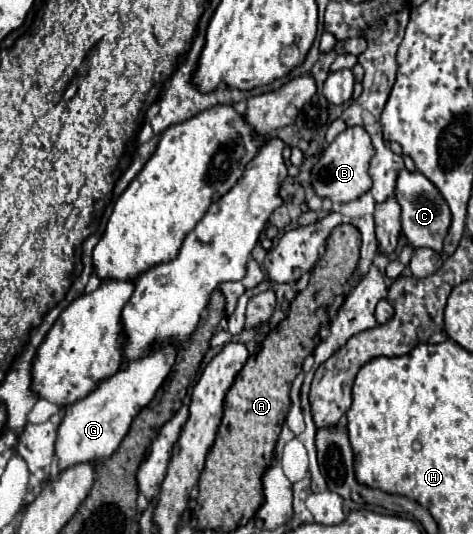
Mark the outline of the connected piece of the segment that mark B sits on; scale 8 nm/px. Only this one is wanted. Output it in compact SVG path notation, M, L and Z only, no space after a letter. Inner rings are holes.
M362 126L346 128L342 134L334 138L332 144L322 152L320 160L312 168L312 188L320 198L330 198L336 204L352 202L360 198L364 192L370 190L372 180L368 176L368 164L374 156L374 148L370 142L370 136Z

